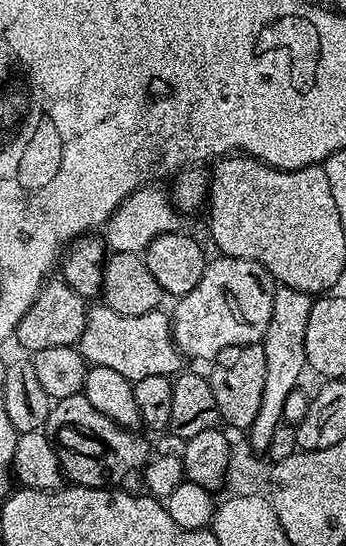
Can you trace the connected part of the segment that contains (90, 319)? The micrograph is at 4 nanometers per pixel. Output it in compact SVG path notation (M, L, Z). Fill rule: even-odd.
M104 303L90 308L79 348L90 366L111 367L127 380L147 379L147 375L172 378L182 372L183 354L173 341L173 327L168 312L155 308L143 315L121 315Z

